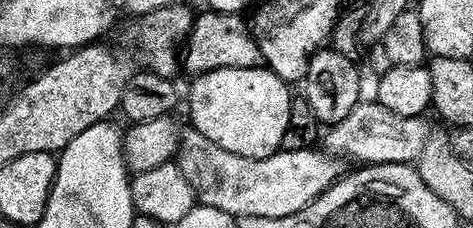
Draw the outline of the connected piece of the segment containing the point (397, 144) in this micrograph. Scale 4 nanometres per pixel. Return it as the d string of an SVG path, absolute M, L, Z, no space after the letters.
M361 102L342 118L342 122L331 125L323 133L322 144L333 157L345 158L349 156L361 165L369 164L407 164L419 157L426 146L430 129L424 116L403 116L386 110L379 102Z

